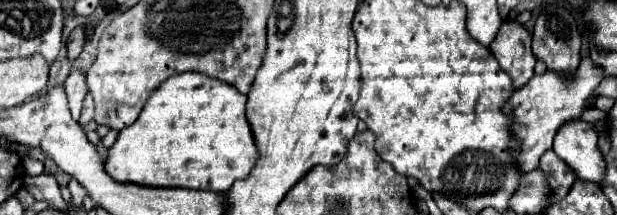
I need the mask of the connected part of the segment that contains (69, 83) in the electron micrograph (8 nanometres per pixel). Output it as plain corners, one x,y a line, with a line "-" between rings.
78,70
70,72
68,80
64,82
64,90
66,90
66,96
68,96
68,106
70,106
71,116
78,122
82,110
82,100
84,100
84,96
88,92
84,74
78,72

